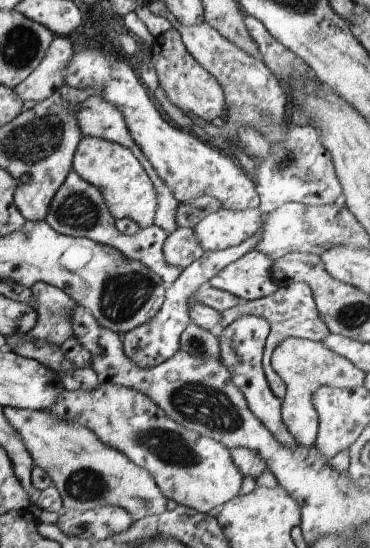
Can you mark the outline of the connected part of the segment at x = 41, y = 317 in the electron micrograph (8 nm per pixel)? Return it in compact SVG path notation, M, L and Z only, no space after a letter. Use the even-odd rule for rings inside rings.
M36 282L31 289L38 319L36 325L25 333L26 338L60 346L72 336L70 314L77 304L64 290L46 282Z

